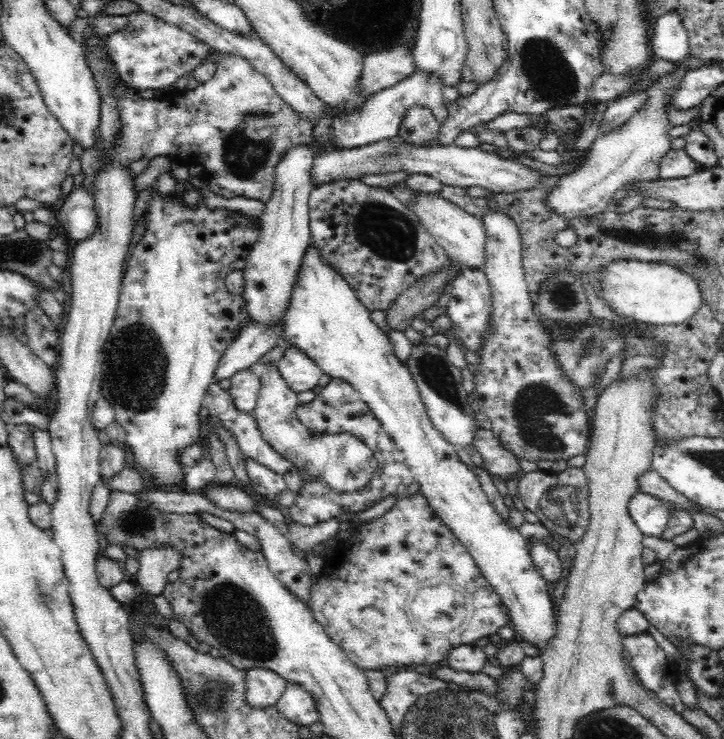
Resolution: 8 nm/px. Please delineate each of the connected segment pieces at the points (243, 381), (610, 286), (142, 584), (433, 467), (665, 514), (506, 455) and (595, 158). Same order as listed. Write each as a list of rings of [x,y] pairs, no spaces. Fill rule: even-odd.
[[[242,370],[231,378],[231,385],[227,393],[233,400],[236,410],[244,413],[251,413],[256,406],[261,380],[251,370]]]
[[[610,262],[602,272],[601,286],[601,296],[612,310],[621,318],[632,318],[641,325],[677,326],[687,322],[705,304],[696,279],[664,262]]]
[[[150,547],[139,551],[139,571],[134,579],[140,592],[168,594],[167,576],[181,566],[180,553],[172,547]]]
[[[312,244],[307,246],[304,258],[301,260],[283,320],[284,340],[288,344],[312,359],[322,373],[328,374],[332,379],[348,382],[356,392],[360,393],[360,399],[382,424],[382,430],[394,440],[396,447],[402,449],[406,457],[406,465],[410,467],[412,475],[420,483],[419,492],[426,497],[429,505],[438,513],[444,524],[468,549],[478,566],[478,571],[498,593],[518,640],[537,646],[541,651],[556,634],[557,611],[555,600],[548,593],[548,584],[533,566],[527,540],[519,533],[518,528],[512,527],[496,512],[473,470],[460,461],[456,448],[436,431],[422,402],[419,388],[410,372],[403,366],[401,359],[396,357],[391,342],[371,320],[370,311],[360,303],[352,287],[328,263],[322,261],[320,253]]]
[[[642,491],[636,492],[628,502],[628,513],[644,536],[662,536],[668,528],[671,511],[658,499]]]
[[[478,428],[473,445],[483,458],[485,470],[491,476],[497,476],[504,482],[508,482],[512,476],[520,478],[525,473],[520,468],[518,459],[512,453],[504,450],[490,430]]]
[[[680,61],[675,64],[672,72],[661,73],[658,82],[647,88],[645,105],[639,111],[634,111],[619,129],[598,134],[586,156],[581,159],[581,165],[575,171],[559,177],[556,186],[545,198],[553,212],[567,220],[588,218],[606,210],[612,194],[628,183],[660,179],[660,159],[671,149],[668,130],[672,126],[668,110],[672,110],[672,95],[680,89],[682,78],[687,73],[682,66],[684,64]]]

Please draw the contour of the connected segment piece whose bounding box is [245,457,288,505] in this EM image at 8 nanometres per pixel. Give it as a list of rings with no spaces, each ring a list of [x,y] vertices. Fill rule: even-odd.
[[[246,457],[245,469],[248,475],[251,493],[258,495],[266,502],[276,505],[278,494],[282,494],[282,492],[288,490],[283,476],[258,464],[251,458]]]

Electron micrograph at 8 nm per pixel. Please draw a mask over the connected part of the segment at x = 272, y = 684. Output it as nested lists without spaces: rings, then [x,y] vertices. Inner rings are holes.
[[[252,668],[244,671],[245,701],[252,708],[274,706],[284,692],[287,680],[273,670]]]

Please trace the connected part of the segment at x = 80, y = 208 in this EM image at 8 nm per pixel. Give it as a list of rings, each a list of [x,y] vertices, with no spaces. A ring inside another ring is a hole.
[[[82,185],[79,188],[72,187],[56,214],[70,240],[83,241],[96,230],[97,216],[94,205],[93,197]]]

